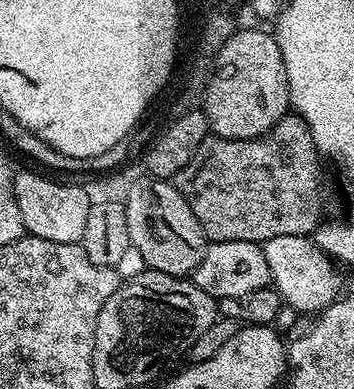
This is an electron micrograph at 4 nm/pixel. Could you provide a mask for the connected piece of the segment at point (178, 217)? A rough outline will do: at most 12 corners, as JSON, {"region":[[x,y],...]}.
{"region":[[142,176],[123,197],[146,266],[192,274],[207,238],[176,184]]}

